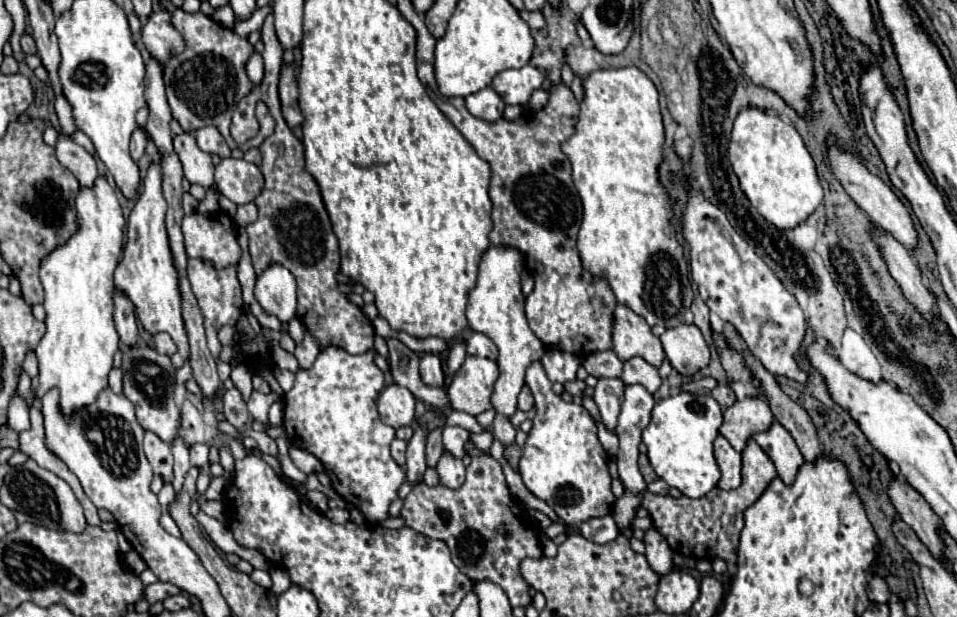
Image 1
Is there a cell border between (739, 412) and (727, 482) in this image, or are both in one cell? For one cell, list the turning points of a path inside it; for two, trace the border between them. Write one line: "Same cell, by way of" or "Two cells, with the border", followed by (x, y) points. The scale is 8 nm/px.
Two cells, with the border (719, 434), (722, 434), (724, 437), (726, 437), (726, 439), (730, 442), (730, 445), (732, 445), (732, 447), (738, 453), (742, 454)

